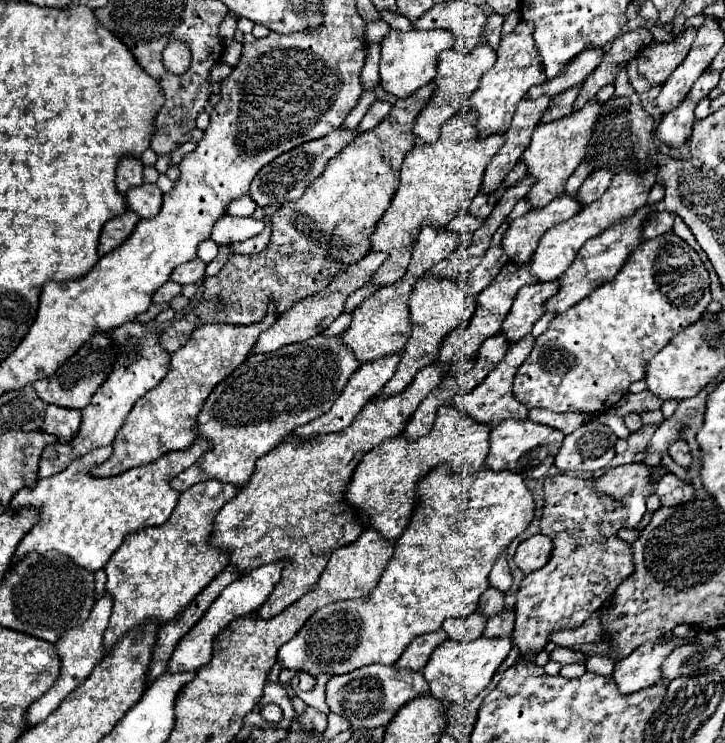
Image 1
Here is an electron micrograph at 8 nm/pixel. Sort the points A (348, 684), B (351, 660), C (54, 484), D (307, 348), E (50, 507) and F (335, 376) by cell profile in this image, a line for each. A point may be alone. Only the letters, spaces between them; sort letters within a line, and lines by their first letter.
A
B
C E
D F

